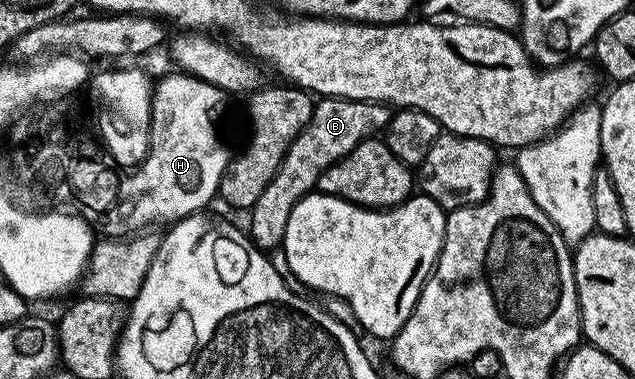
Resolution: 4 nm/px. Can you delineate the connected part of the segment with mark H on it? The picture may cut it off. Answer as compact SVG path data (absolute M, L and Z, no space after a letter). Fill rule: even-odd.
M175 70L172 71L172 76L167 76L164 78L160 84L156 83L154 85L153 91L151 93L151 141L147 147L147 157L144 158L142 164L138 165L130 173L131 176L122 181L121 184L121 207L118 209L119 213L119 224L125 226L125 224L132 224L132 229L143 230L151 224L154 220L167 220L166 222L174 222L176 220L184 220L186 216L193 216L204 211L203 208L211 199L216 199L217 193L219 191L219 179L223 177L223 172L227 168L227 163L231 161L233 155L232 149L227 149L227 144L225 141L219 137L219 128L215 124L219 124L223 120L223 111L226 110L227 104L225 101L225 93L222 92L217 86L213 86L209 82L204 80L198 80L196 76L189 76L184 74L182 71Z

